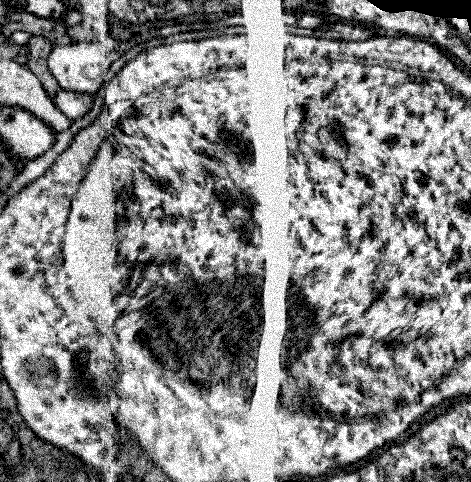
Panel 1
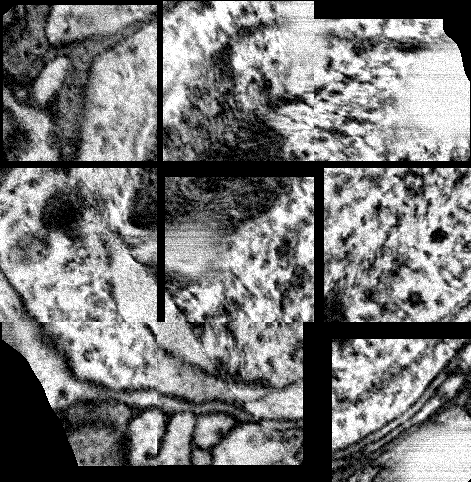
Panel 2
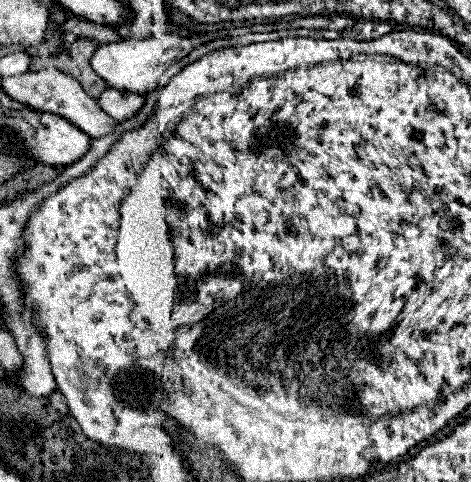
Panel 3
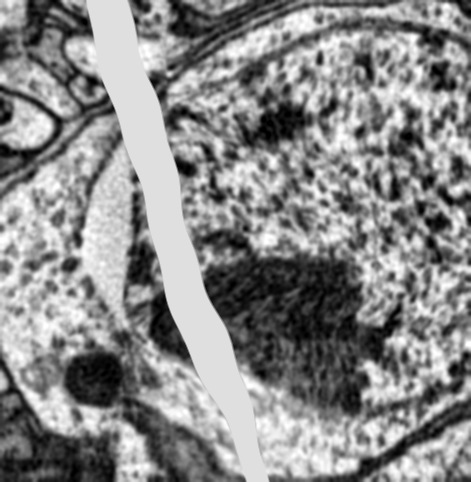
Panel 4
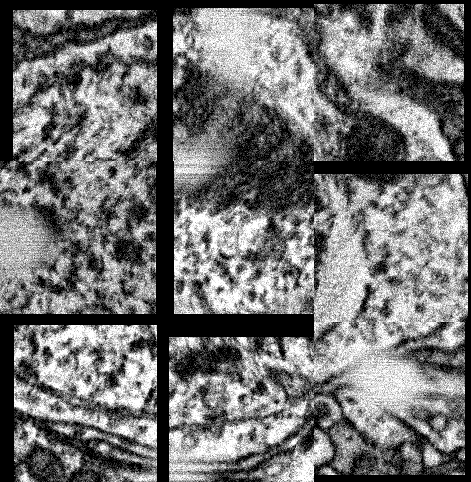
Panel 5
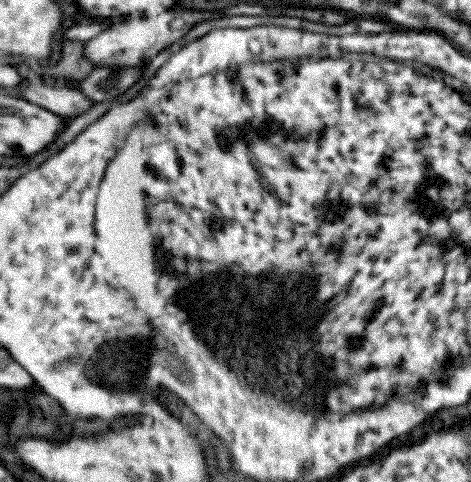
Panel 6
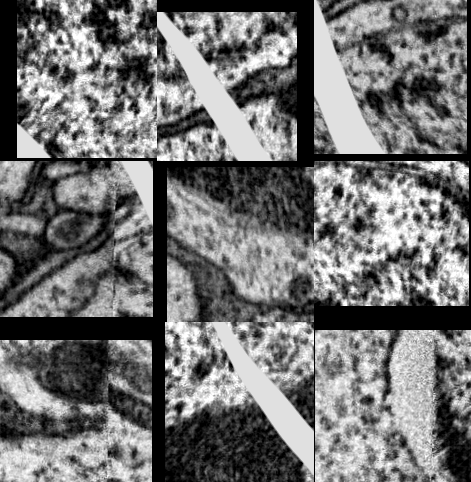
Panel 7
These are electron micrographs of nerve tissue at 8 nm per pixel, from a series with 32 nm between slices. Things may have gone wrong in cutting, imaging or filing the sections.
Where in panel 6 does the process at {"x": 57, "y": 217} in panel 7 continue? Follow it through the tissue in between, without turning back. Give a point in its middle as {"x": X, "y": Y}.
{"x": 104, "y": 85}

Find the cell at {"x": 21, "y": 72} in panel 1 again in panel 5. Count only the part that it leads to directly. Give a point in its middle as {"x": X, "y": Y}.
{"x": 376, "y": 425}

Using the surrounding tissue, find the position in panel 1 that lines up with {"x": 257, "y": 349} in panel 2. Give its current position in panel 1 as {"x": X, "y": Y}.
{"x": 152, "y": 139}

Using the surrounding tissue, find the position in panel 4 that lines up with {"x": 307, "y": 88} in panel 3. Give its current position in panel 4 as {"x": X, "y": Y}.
{"x": 315, "y": 59}

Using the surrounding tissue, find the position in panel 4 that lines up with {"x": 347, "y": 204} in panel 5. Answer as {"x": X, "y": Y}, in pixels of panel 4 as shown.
{"x": 113, "y": 320}

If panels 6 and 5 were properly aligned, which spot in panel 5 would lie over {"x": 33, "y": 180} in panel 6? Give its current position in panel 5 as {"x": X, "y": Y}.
{"x": 413, "y": 332}

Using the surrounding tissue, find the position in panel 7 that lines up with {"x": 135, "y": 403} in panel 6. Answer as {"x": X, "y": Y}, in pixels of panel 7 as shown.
{"x": 92, "y": 412}

